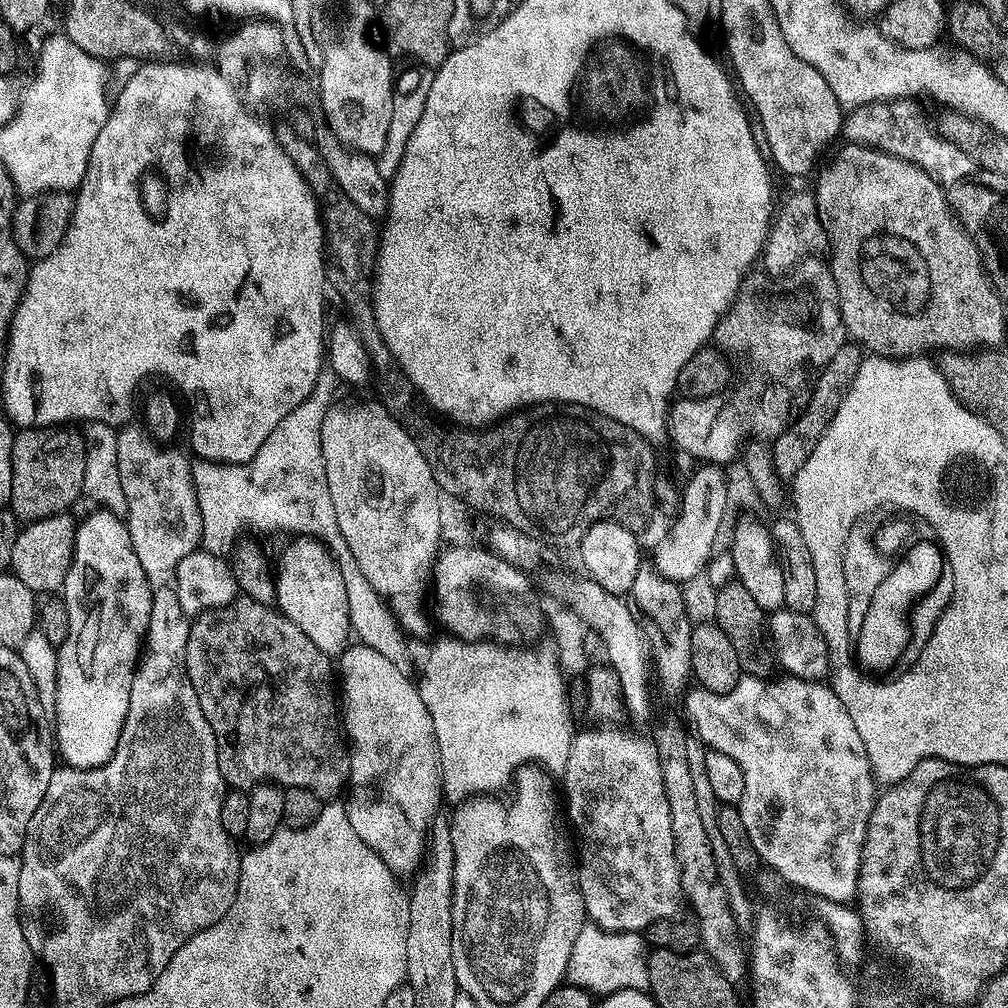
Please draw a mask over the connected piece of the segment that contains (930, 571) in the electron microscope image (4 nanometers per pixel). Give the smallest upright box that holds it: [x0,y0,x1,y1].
[854,545,945,670]

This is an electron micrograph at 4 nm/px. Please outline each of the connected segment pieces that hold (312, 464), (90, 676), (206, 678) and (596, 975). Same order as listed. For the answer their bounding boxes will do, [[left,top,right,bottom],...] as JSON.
[[192,370,412,669],[54,510,152,768],[186,594,352,802],[566,922,648,997]]

